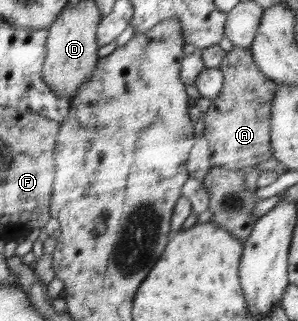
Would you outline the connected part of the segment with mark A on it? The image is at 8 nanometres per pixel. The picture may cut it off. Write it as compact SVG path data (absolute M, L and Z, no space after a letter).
M232 47L225 53L219 68L223 73L223 88L202 116L211 168L240 170L272 159L271 110L279 84L265 77L248 48Z

